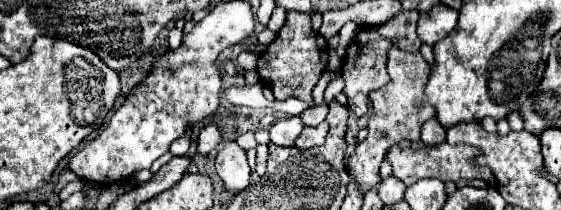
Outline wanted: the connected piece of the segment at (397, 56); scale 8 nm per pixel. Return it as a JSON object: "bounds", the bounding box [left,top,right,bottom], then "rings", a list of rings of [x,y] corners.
{"bounds":[346,47,436,191],"rings":[[[392,47],[388,53],[388,75],[390,81],[386,87],[380,87],[370,93],[372,101],[372,119],[368,121],[368,137],[356,145],[356,151],[346,159],[350,177],[358,183],[360,191],[370,191],[380,179],[380,163],[386,157],[388,147],[400,141],[420,141],[420,127],[424,121],[436,115],[436,109],[430,105],[424,87],[430,77],[430,65],[422,59],[420,53],[406,53],[398,47]]]}

